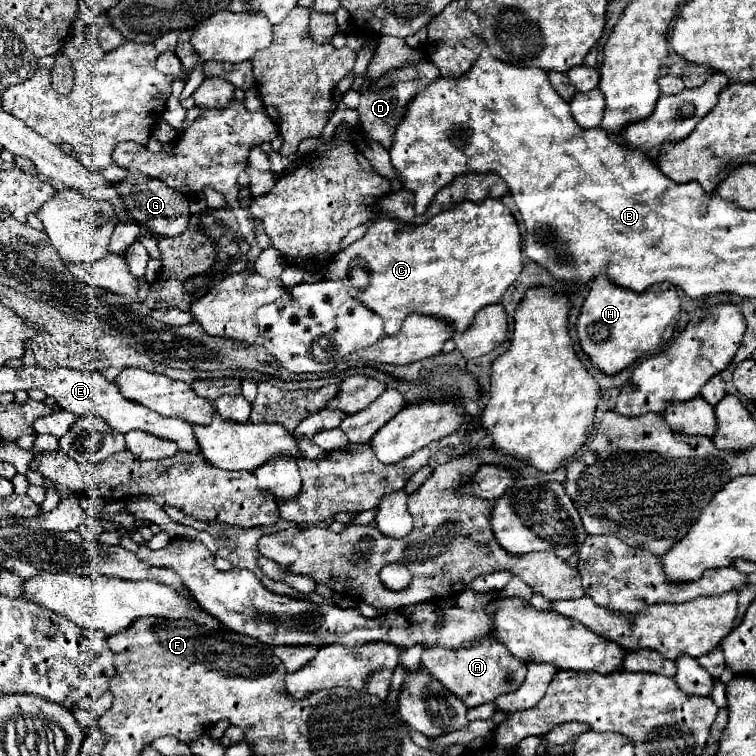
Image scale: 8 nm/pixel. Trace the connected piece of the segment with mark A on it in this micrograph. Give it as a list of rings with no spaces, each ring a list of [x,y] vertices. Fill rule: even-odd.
[[[486,639],[476,647],[466,647],[460,651],[432,647],[432,651],[422,653],[422,667],[450,693],[462,699],[466,707],[478,707],[482,703],[494,701],[498,695],[516,691],[526,675],[526,663],[512,657],[510,651],[496,639]]]

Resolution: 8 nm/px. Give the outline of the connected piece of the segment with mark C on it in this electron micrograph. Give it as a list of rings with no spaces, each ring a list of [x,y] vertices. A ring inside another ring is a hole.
[[[486,199],[484,203],[462,203],[460,207],[444,211],[416,227],[400,227],[400,223],[392,223],[392,219],[372,219],[368,233],[342,249],[340,255],[328,263],[324,277],[340,279],[354,299],[380,315],[386,335],[396,335],[404,317],[410,313],[442,319],[454,325],[456,333],[464,333],[472,325],[476,313],[486,305],[500,303],[504,291],[518,279],[522,271],[520,241],[514,215],[496,199]]]

